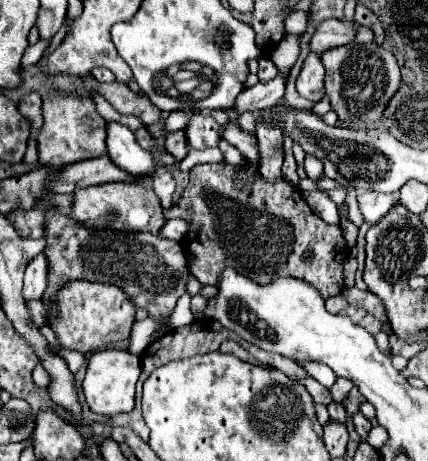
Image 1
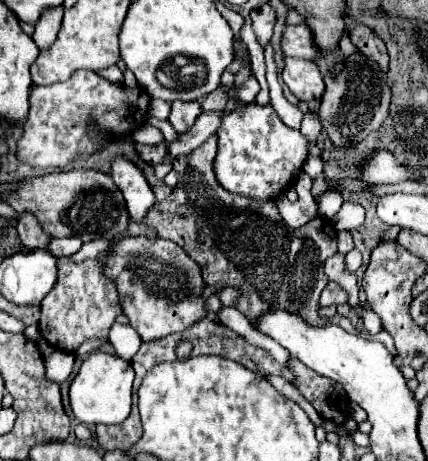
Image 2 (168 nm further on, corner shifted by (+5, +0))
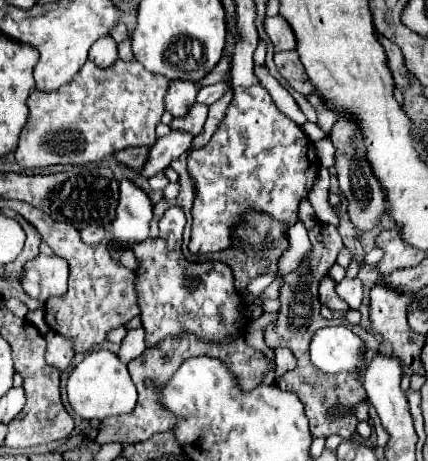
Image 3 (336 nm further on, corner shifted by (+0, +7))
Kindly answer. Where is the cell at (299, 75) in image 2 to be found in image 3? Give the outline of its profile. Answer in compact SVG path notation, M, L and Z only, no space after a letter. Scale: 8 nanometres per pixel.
M297 51L275 53L273 61L275 61L275 65L277 65L277 71L287 79L287 83L289 83L297 93L301 93L301 95L315 93L313 85L307 81L307 75L305 75L305 69L301 67L301 61L299 61Z

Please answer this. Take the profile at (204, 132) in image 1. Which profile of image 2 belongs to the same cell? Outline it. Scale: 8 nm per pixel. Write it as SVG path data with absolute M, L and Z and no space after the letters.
M176 100L172 104L172 112L170 112L170 124L180 132L188 132L188 128L192 128L192 124L196 122L196 118L200 116L200 102L180 102Z

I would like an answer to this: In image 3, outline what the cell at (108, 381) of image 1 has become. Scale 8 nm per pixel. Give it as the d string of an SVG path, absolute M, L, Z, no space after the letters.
M93 351L89 353L69 375L67 397L71 409L83 419L105 419L109 415L131 413L137 403L137 389L131 381L127 365L117 359L111 351Z

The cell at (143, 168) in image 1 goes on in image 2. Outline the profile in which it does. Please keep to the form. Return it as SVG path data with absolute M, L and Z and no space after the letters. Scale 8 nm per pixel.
M116 156L110 170L116 186L122 190L126 208L130 212L130 220L136 222L148 214L152 204L156 202L154 190L148 184L144 172L126 156Z

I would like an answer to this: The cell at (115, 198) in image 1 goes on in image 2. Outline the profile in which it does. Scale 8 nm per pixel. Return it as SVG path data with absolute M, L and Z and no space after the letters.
M80 168L22 180L20 188L8 192L4 200L18 212L32 212L40 220L40 228L54 238L80 236L82 242L98 238L112 240L116 234L126 234L130 224L120 188L116 188L110 174L98 170Z

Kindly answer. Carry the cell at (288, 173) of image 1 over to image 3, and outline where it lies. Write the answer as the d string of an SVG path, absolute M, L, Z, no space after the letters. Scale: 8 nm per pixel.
M303 199L299 205L299 218L303 221L307 230L316 224L314 216L314 210L308 199Z

